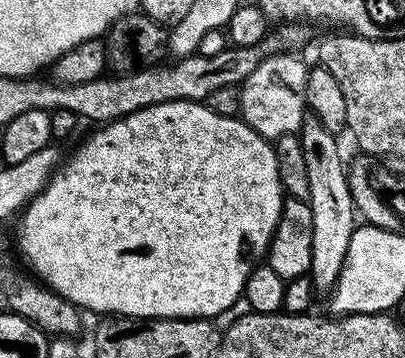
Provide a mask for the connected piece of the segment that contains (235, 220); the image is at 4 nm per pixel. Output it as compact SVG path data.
M195 100L155 104L97 128L100 129L93 136L86 137L69 156L67 153L66 159L48 180L48 185L19 213L20 229L16 232L16 244L20 247L21 258L32 267L31 275L63 300L69 300L81 310L89 308L99 314L137 318L215 318L222 314L222 310L234 306L234 302L243 297L246 278L254 265L267 257L286 199L279 180L275 147L262 139L243 119L219 116L208 108L207 103Z

